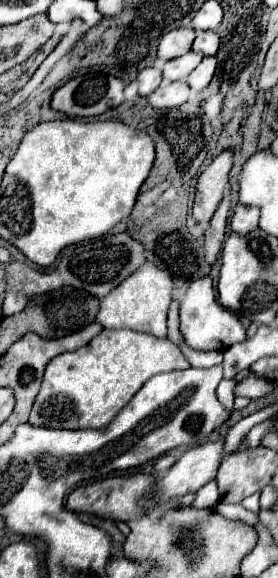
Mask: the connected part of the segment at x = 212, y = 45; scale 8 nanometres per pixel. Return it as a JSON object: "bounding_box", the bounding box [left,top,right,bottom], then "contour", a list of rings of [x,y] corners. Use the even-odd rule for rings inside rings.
{"bounding_box":[192,32,220,56],"contour":[[[198,32],[196,34],[196,40],[192,44],[192,50],[202,54],[202,56],[214,56],[218,52],[218,46],[220,46],[220,36],[218,32]]]}

